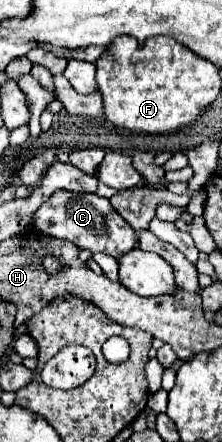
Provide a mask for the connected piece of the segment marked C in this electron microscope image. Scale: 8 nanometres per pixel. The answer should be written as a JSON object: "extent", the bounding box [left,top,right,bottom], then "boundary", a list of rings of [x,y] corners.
{"extent":[33,190,137,258],"boundary":[[[59,190],[35,212],[33,224],[49,236],[69,240],[91,252],[105,252],[113,258],[119,258],[137,246],[135,230],[113,210],[107,198],[97,194],[71,194],[67,190]]]}

